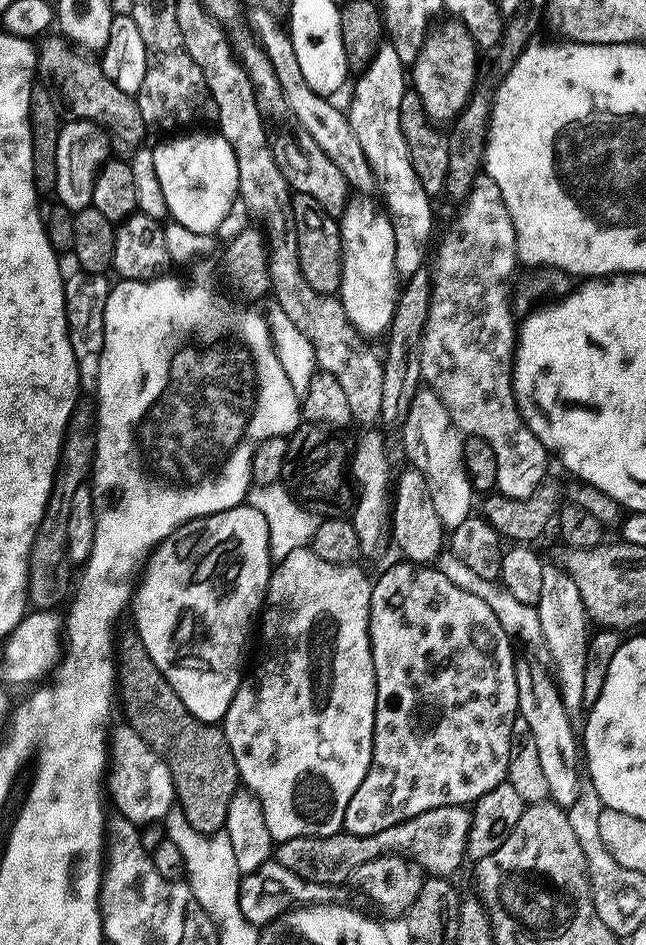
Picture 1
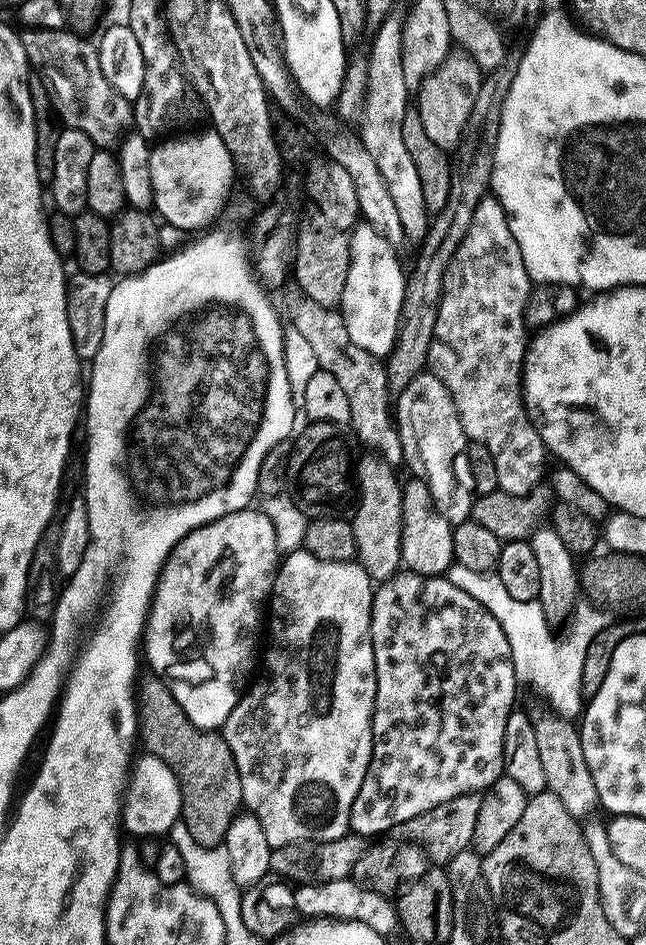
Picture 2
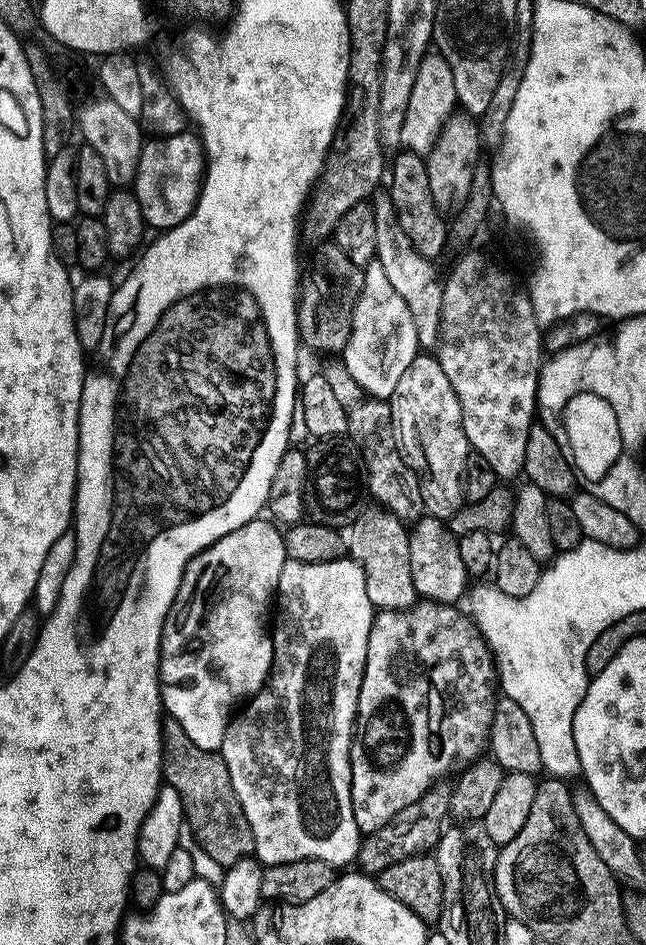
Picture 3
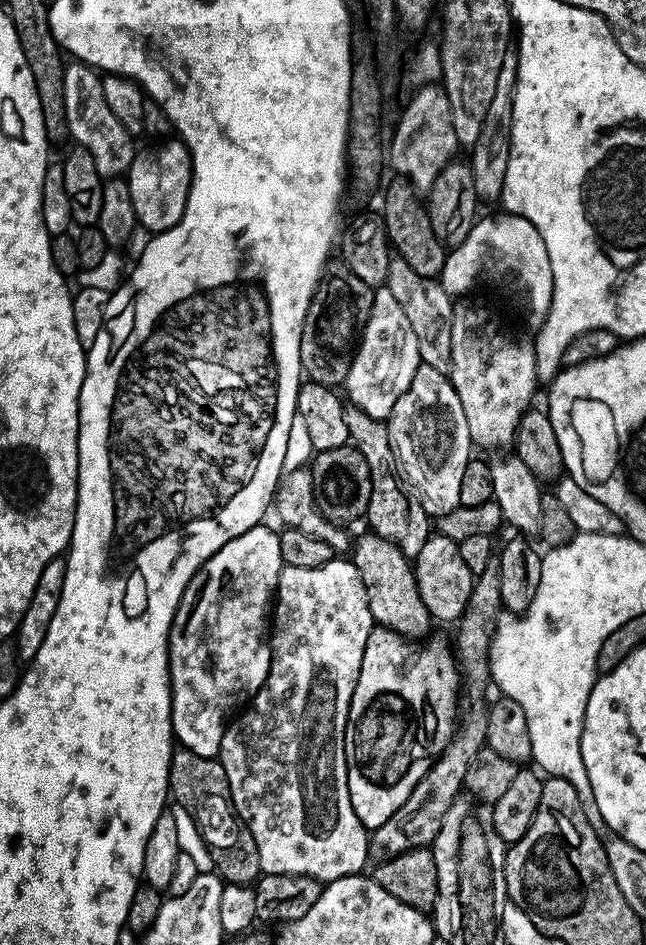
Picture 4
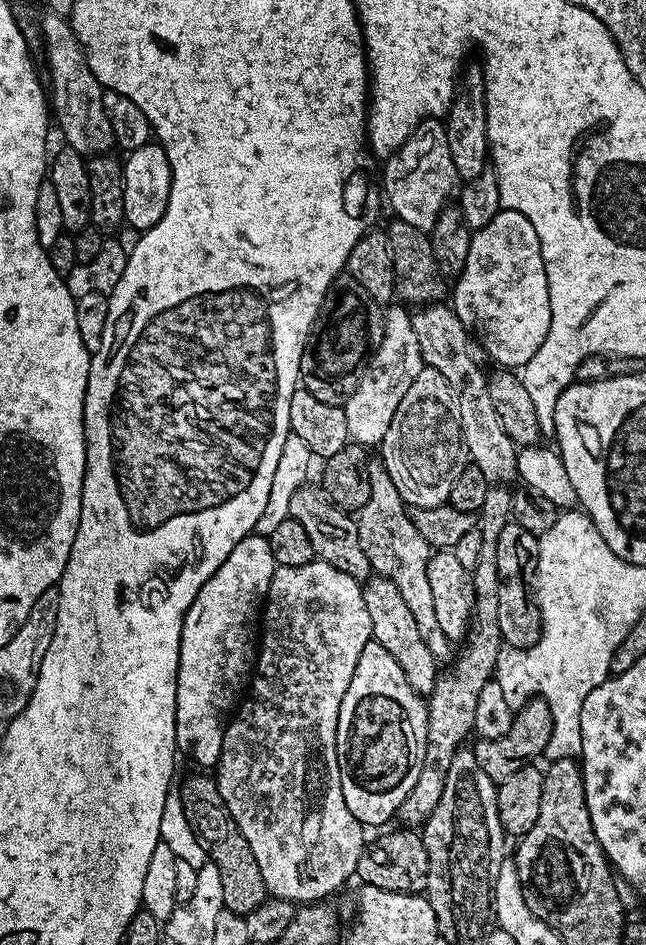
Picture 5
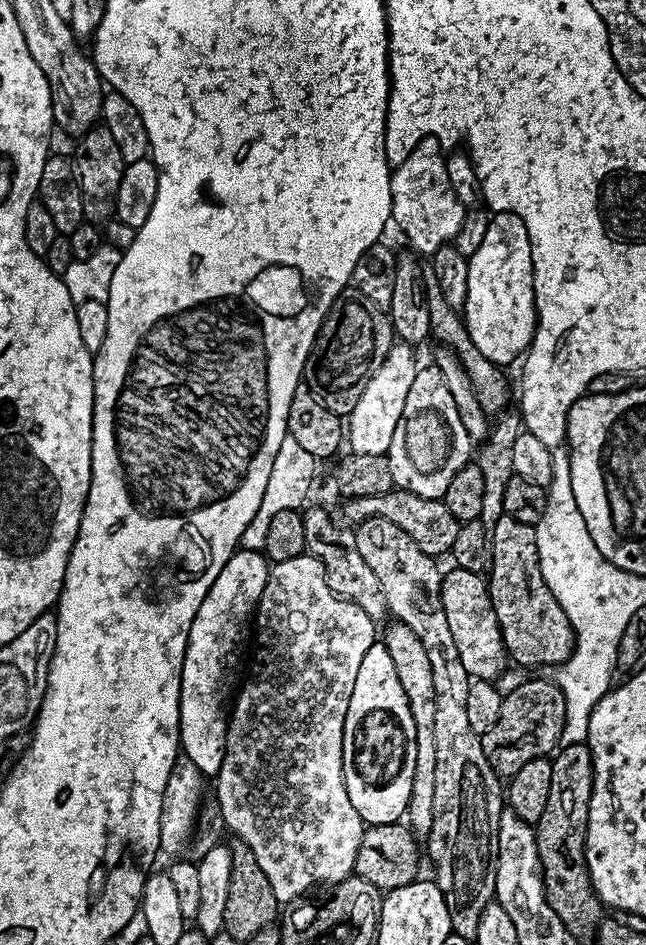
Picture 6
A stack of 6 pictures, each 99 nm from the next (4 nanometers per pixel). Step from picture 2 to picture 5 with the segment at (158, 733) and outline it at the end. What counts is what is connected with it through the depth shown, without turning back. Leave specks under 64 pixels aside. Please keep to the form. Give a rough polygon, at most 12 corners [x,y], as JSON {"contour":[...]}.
{"contour":[[215,779],[178,788],[222,878],[224,907],[245,917],[266,899],[262,870]]}

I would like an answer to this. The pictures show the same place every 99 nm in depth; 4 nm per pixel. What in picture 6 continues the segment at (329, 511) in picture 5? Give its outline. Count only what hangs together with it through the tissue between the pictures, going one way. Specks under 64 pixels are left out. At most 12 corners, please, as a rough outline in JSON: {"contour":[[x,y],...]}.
{"contour":[[324,508],[303,513],[306,549],[343,600],[389,615],[356,533]]}

